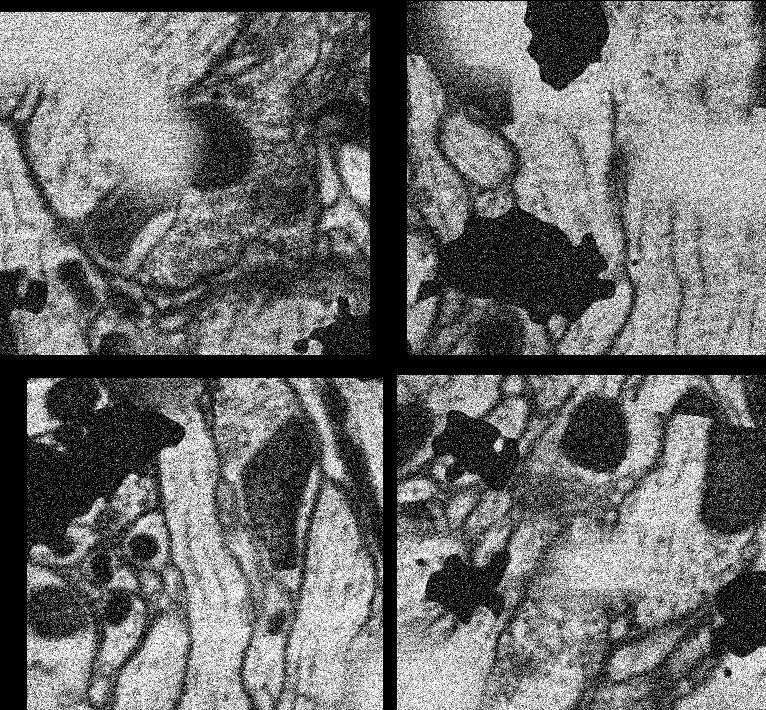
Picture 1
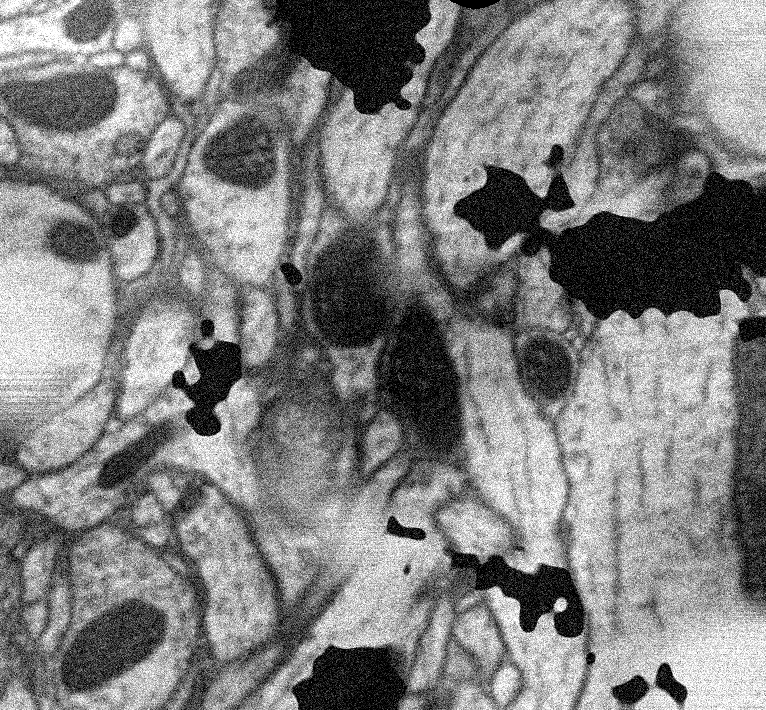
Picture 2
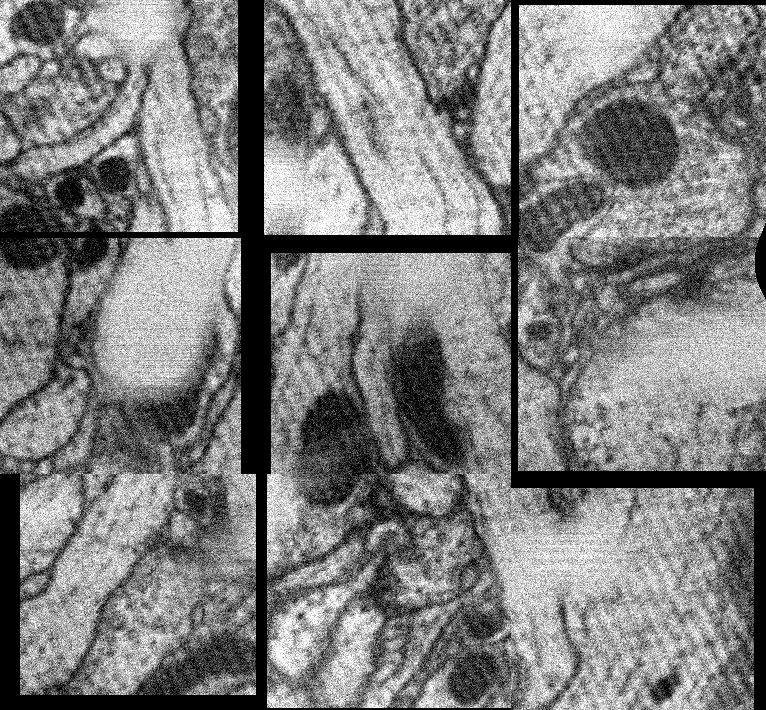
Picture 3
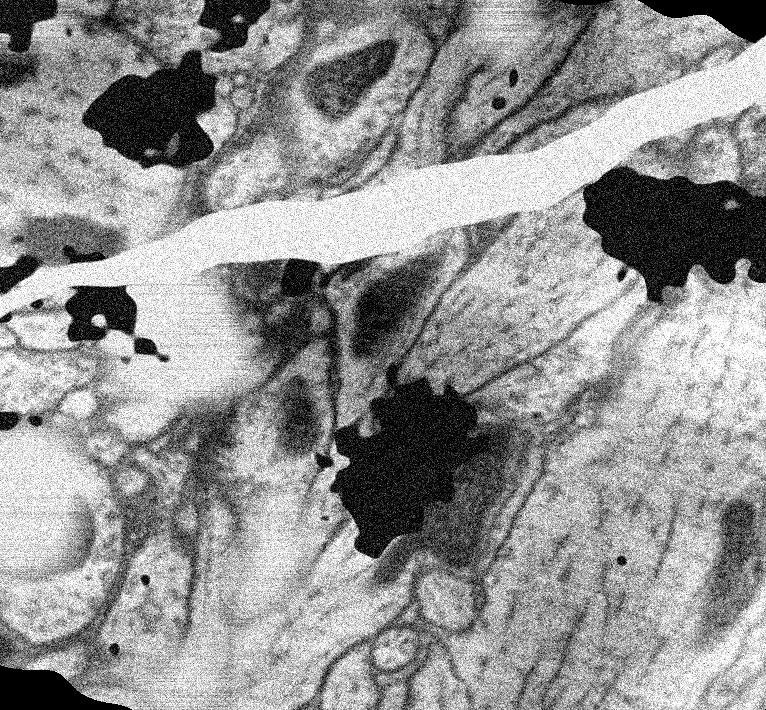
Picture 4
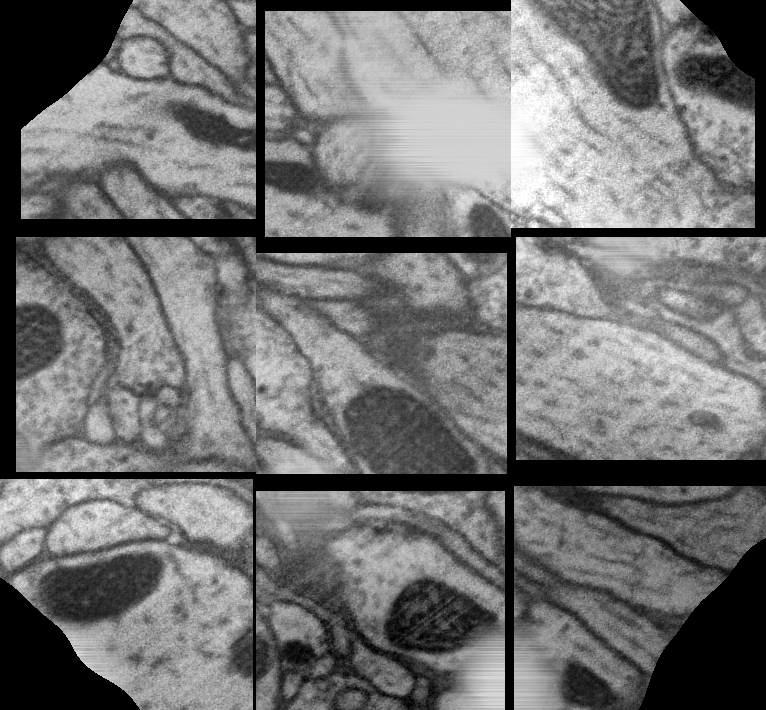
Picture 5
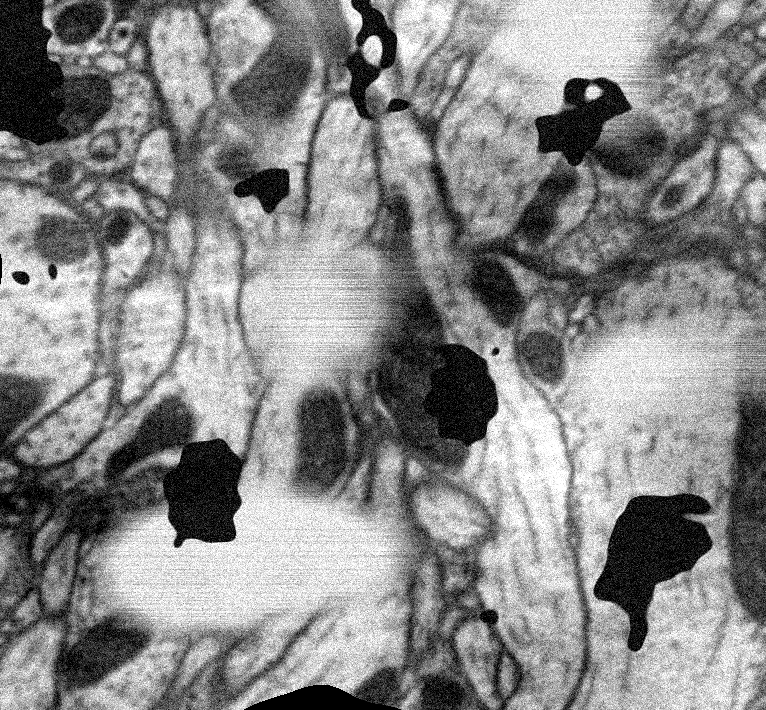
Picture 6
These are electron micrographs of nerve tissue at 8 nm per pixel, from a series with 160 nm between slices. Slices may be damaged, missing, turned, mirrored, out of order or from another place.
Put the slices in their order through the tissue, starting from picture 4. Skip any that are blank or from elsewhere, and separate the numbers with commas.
4, 5, 2, 6, 1, 3

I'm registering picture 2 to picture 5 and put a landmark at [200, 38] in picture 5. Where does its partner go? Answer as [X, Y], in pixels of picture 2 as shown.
[456, 708]

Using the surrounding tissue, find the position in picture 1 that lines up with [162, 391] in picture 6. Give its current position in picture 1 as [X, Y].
[581, 415]

